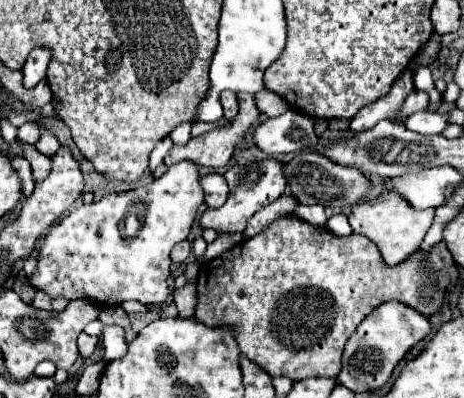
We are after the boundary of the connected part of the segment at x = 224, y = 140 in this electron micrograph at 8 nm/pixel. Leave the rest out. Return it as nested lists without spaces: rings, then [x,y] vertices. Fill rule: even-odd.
[[[238,94],[238,102],[240,102],[240,112],[238,112],[238,116],[232,120],[231,124],[218,126],[218,128],[214,128],[206,132],[206,134],[202,134],[202,136],[196,136],[196,138],[192,138],[192,140],[190,140],[188,144],[184,144],[184,146],[174,146],[174,148],[170,150],[170,154],[166,156],[166,160],[156,168],[156,172],[152,172],[154,178],[160,176],[160,174],[164,174],[170,164],[176,164],[176,162],[180,162],[180,160],[194,160],[198,166],[224,168],[224,166],[228,164],[228,160],[232,158],[232,154],[244,144],[244,138],[248,136],[248,132],[252,132],[254,122],[260,118],[260,110],[258,110],[258,106],[256,106],[254,96],[250,96],[250,94]]]

